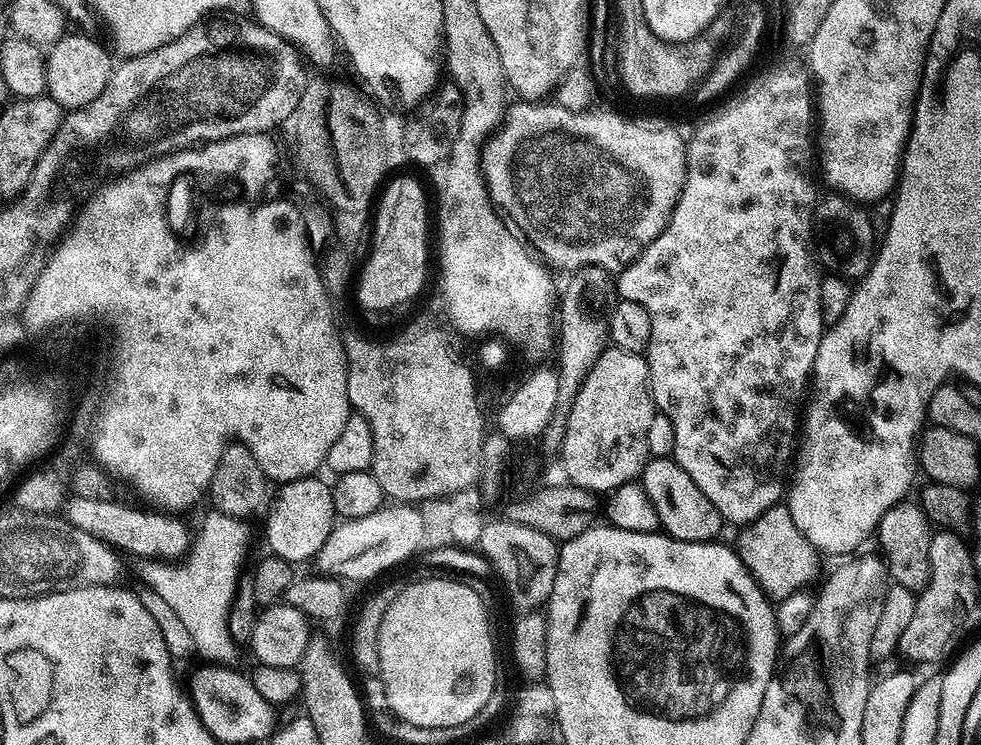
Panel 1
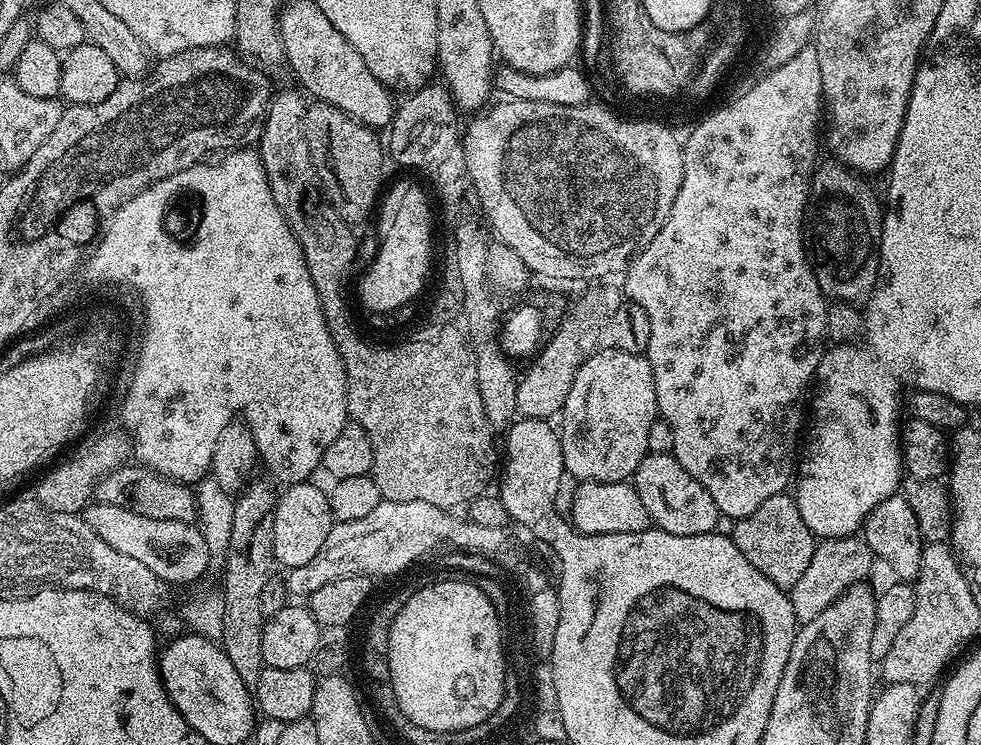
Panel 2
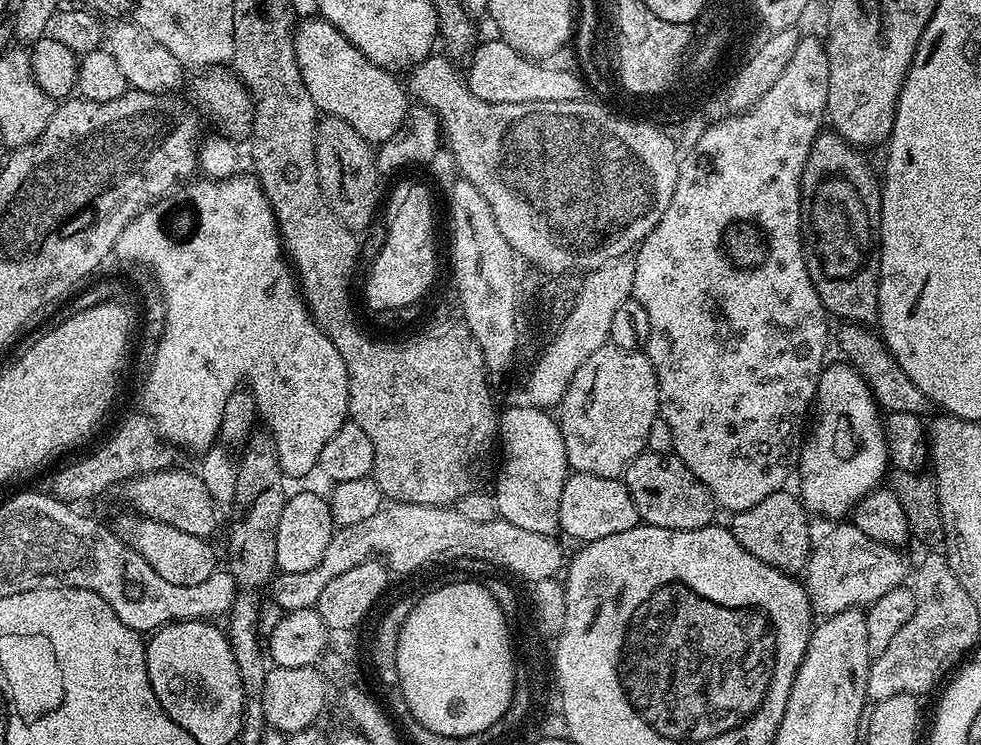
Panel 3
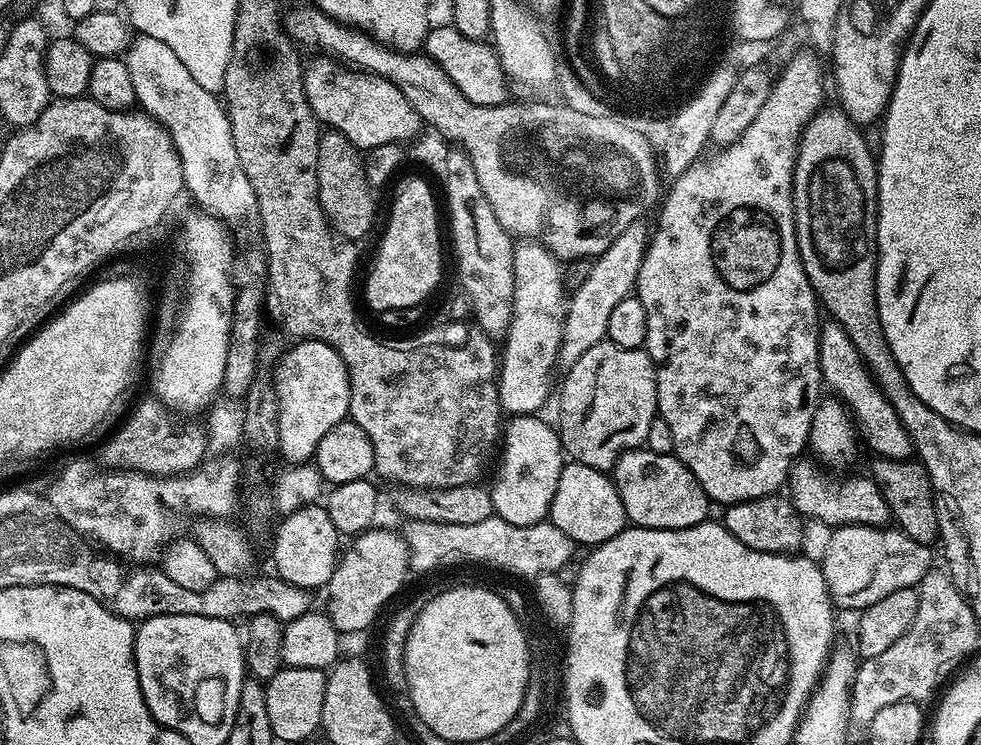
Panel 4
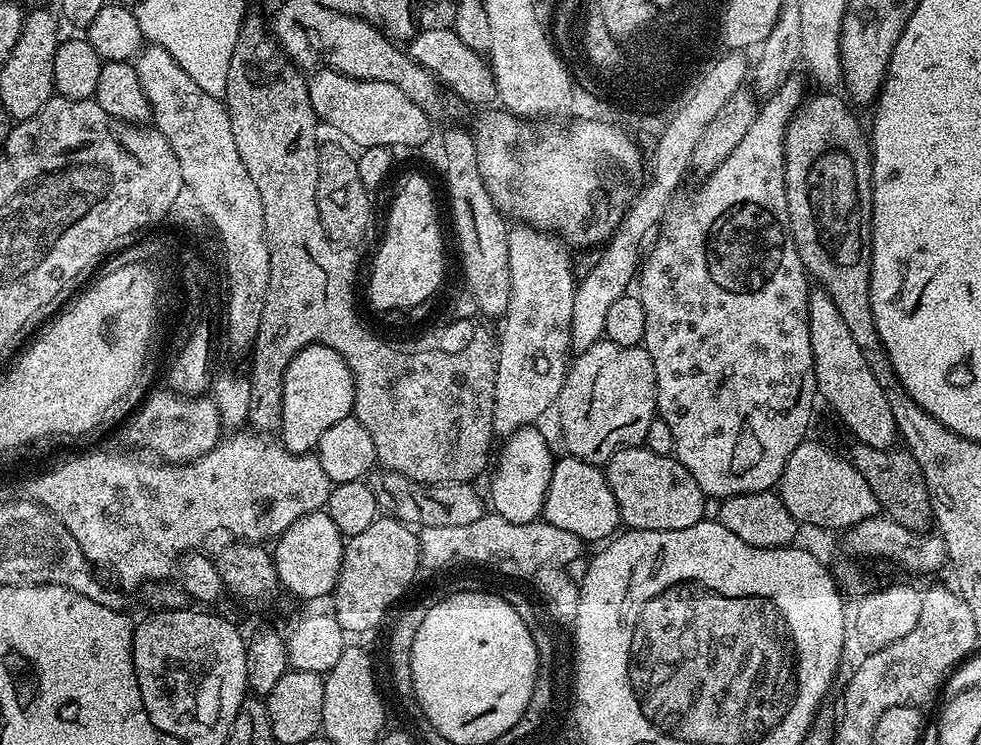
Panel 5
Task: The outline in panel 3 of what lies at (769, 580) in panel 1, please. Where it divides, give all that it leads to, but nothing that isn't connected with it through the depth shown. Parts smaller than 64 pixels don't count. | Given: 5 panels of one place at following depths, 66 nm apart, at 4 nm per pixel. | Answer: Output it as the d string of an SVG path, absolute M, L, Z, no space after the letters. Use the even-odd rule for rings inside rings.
M781 490L770 494L770 498L762 498L758 506L750 506L750 510L742 510L731 517L730 531L734 538L754 558L766 562L771 568L777 568L789 574L800 574L807 569L808 558L812 555L814 535L808 529L810 513L804 507L799 495Z

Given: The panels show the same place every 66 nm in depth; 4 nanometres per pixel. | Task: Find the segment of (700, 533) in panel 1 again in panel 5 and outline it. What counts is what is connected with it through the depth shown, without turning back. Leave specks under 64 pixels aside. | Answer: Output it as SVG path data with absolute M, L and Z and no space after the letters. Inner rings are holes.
M629 446L620 448L609 458L606 465L608 485L618 502L621 521L629 529L641 532L642 530L686 530L686 526L694 526L699 520L705 519L704 503L706 497L703 490L694 482L690 470L682 466L679 460L672 456L656 456L643 446Z

